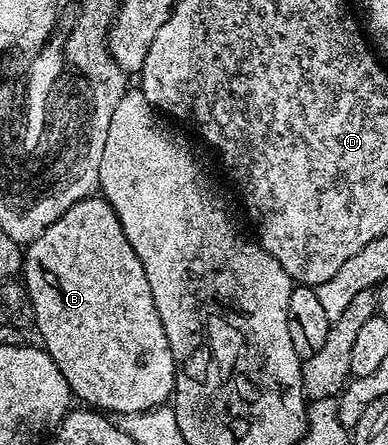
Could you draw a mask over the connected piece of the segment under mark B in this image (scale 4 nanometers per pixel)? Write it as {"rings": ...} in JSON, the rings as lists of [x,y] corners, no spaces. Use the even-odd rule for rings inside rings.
{"rings":[[[93,195],[74,203],[58,220],[50,223],[50,227],[46,227],[46,231],[42,231],[42,235],[38,235],[38,239],[27,242],[24,249],[22,283],[28,288],[28,294],[32,300],[34,315],[36,316],[34,329],[35,332],[40,332],[40,337],[44,340],[42,342],[44,352],[51,355],[54,363],[58,363],[58,371],[62,371],[69,390],[75,396],[77,393],[84,400],[81,402],[85,406],[95,406],[97,410],[107,411],[109,414],[141,413],[147,409],[156,409],[173,396],[176,387],[176,364],[172,359],[170,343],[166,343],[162,319],[158,319],[158,307],[154,307],[154,295],[150,295],[150,283],[146,279],[146,271],[142,271],[142,263],[138,259],[134,247],[130,247],[130,239],[126,239],[118,215],[113,211],[111,205],[104,200],[103,196]]]}

